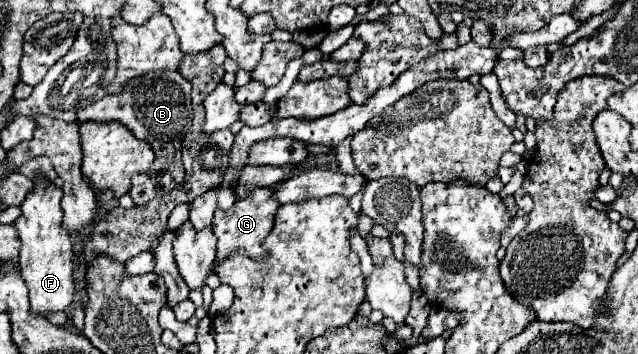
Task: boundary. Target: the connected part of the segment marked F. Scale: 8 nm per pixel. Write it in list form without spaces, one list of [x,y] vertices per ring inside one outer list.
[[[46,179],[36,181],[34,191],[20,205],[22,217],[16,221],[20,233],[20,275],[28,285],[30,311],[36,315],[50,315],[54,311],[68,311],[74,301],[74,265],[72,265],[72,241],[66,229],[62,229],[62,189],[56,189],[54,183]]]

